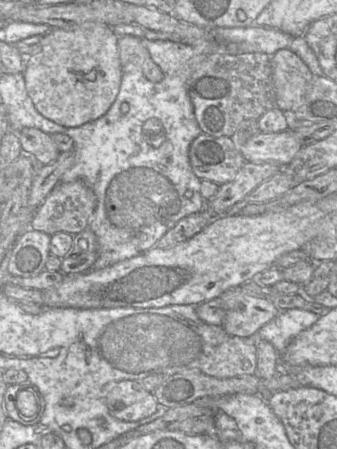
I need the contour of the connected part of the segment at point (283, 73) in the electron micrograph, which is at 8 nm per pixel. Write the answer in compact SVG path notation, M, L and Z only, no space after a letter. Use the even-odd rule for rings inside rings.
M289 48L276 51L271 56L271 66L276 107L283 112L295 112L305 102L314 74Z

